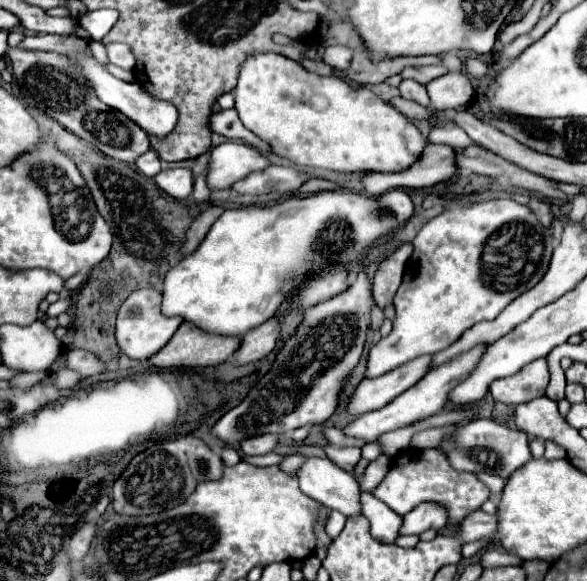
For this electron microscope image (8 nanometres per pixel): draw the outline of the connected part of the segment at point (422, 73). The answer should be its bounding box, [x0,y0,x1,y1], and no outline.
[400,64,448,84]

